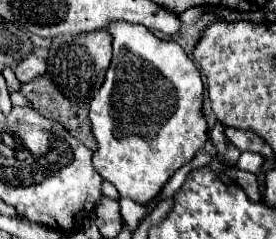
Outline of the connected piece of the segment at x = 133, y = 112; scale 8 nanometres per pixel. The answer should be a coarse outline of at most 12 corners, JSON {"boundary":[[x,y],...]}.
{"boundary":[[113,21],[93,167],[147,205],[207,143],[175,41]]}

